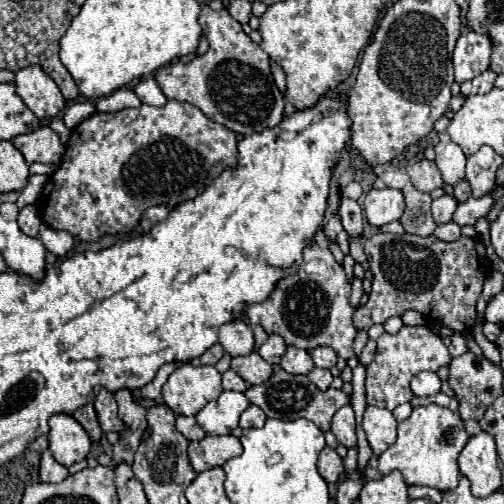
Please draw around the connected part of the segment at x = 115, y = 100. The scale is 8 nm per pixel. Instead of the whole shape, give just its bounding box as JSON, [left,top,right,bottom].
[96,88,140,112]

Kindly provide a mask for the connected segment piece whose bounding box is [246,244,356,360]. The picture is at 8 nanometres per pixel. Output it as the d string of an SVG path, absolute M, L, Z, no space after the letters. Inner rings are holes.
M316 244L304 248L304 262L294 276L280 280L268 300L250 304L246 316L250 324L262 324L268 334L280 334L288 346L312 350L318 346L330 346L340 358L348 360L354 356L352 342L356 328L352 324L354 308L348 302L350 284L344 268L336 264L330 250L322 250Z

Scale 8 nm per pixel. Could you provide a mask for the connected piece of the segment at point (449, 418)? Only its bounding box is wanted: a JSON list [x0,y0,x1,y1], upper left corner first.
[378,404,470,492]

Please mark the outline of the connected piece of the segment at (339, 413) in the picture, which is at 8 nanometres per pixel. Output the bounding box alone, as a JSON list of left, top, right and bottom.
[332,404,356,448]

